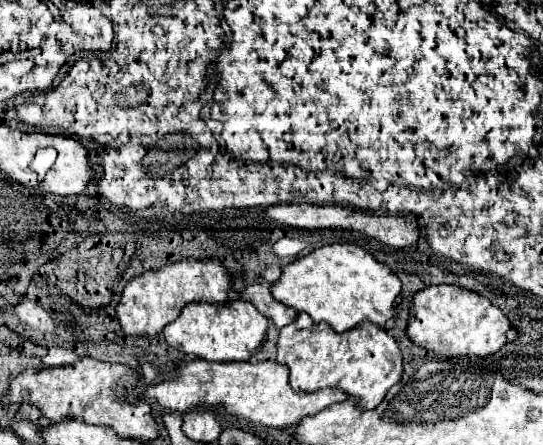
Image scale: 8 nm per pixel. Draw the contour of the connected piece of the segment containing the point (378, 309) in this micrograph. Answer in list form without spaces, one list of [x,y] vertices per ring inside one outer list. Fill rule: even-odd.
[[[332,243],[294,259],[282,267],[282,275],[272,283],[272,297],[286,307],[308,313],[312,321],[326,321],[342,333],[362,321],[384,325],[394,315],[394,299],[400,293],[400,279],[394,277],[368,251],[348,243]]]

